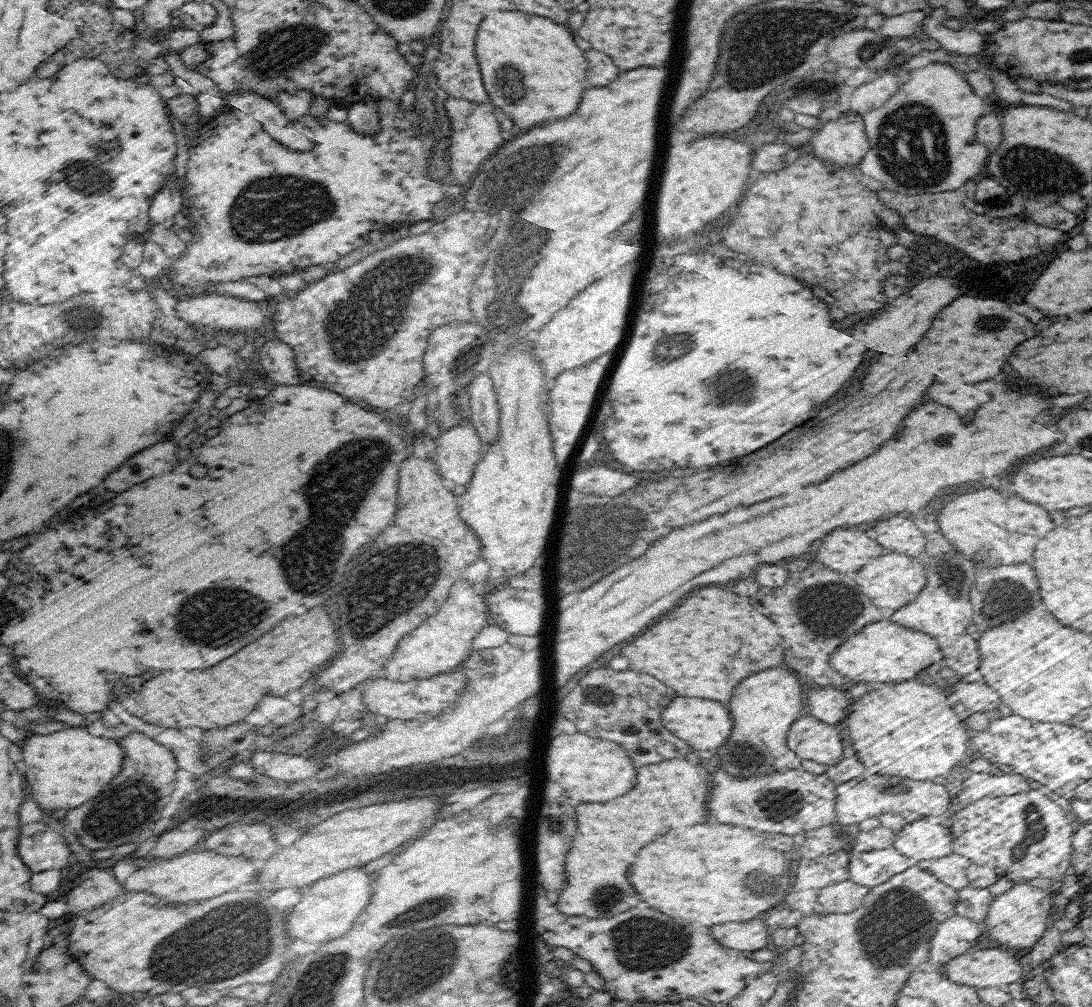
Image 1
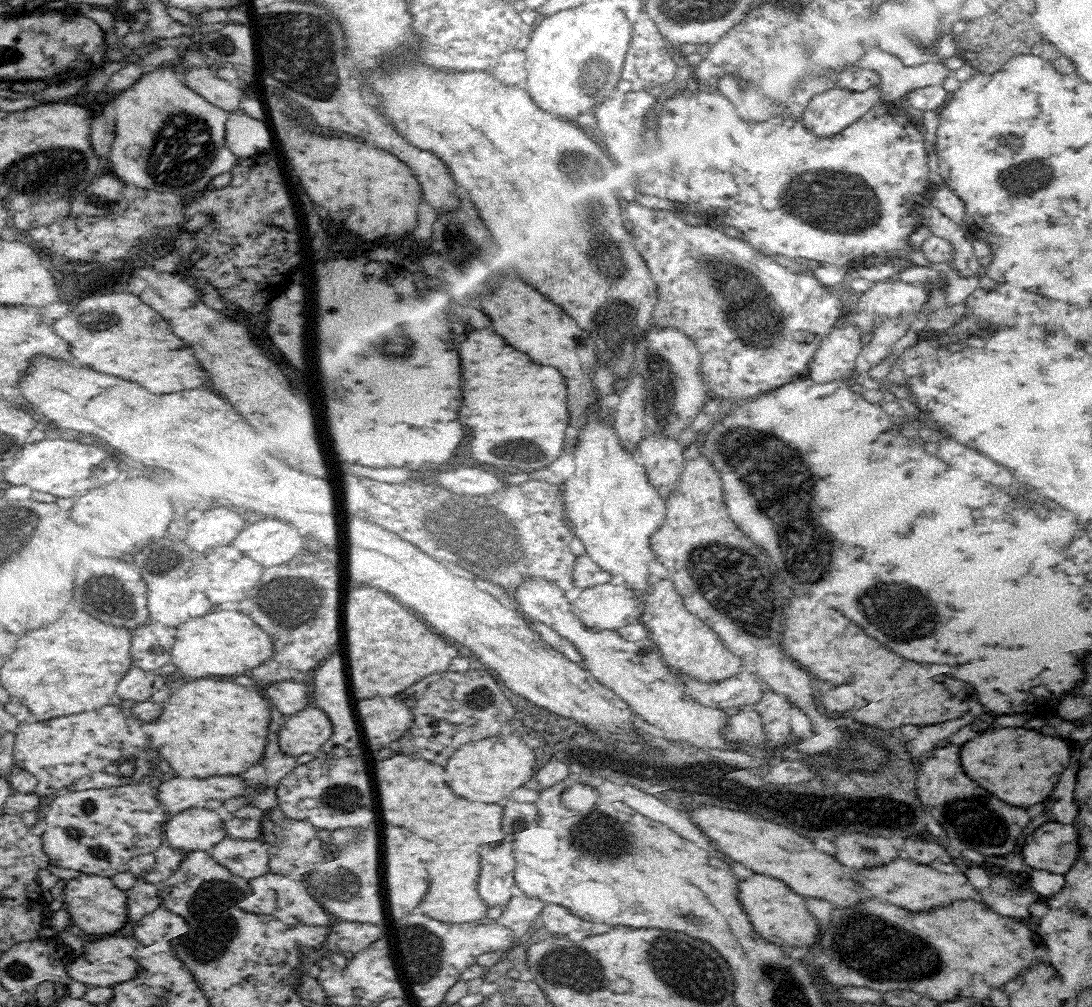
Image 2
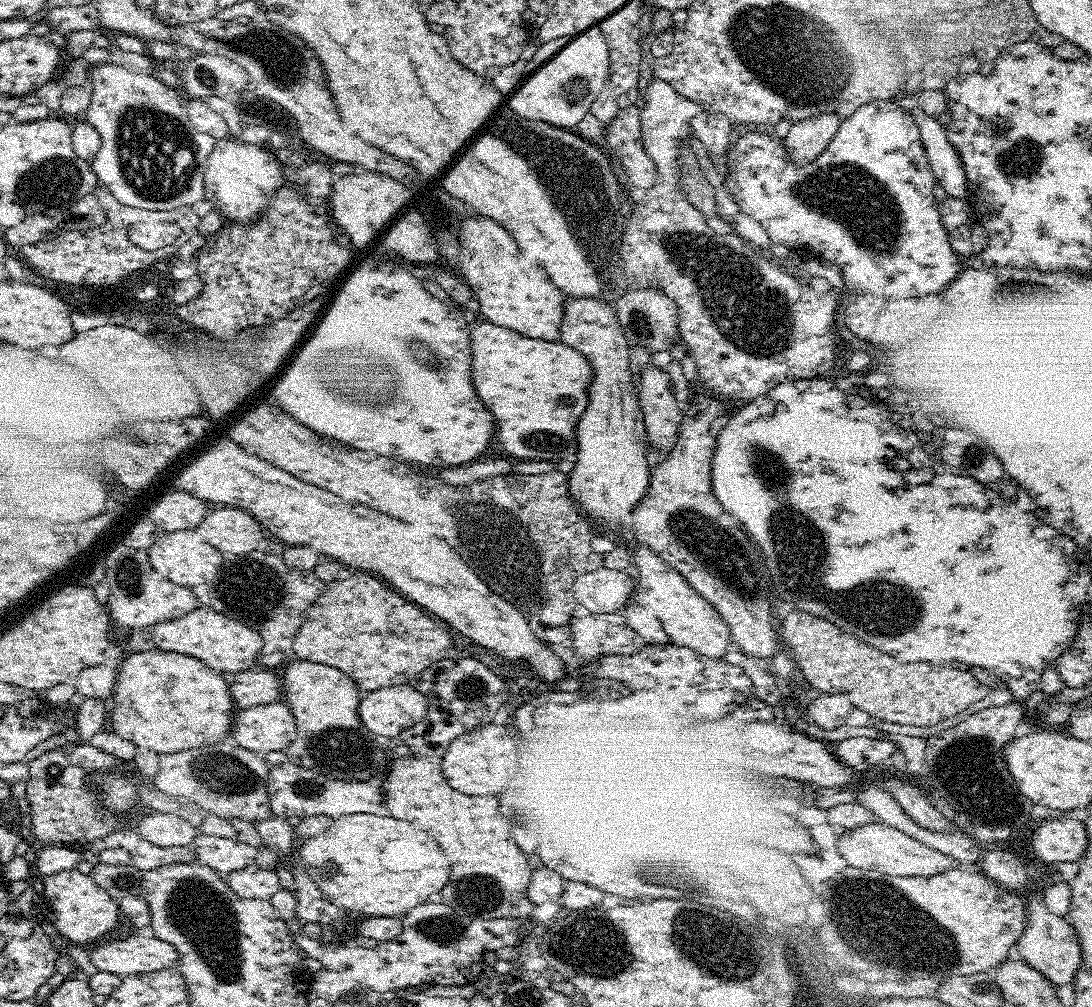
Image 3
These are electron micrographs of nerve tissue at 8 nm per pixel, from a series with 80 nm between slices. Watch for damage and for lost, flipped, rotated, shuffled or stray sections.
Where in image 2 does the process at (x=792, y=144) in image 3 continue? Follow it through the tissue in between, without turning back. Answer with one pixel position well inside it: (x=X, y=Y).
(x=827, y=115)

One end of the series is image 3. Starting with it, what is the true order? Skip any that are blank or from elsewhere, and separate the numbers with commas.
3, 1, 2

